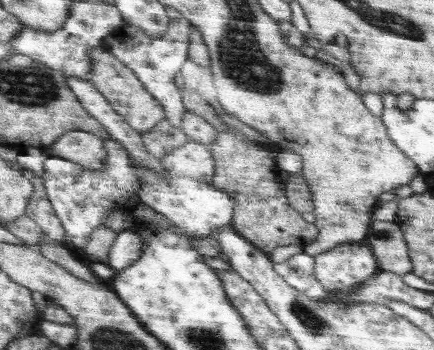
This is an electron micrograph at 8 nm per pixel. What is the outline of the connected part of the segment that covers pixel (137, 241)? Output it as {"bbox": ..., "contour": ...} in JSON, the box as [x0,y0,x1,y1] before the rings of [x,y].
{"bbox":[106,228,143,272],"contour":[[[133,228],[117,233],[115,241],[110,247],[108,261],[106,264],[116,272],[128,268],[140,259],[143,251],[143,238],[138,231]]]}

